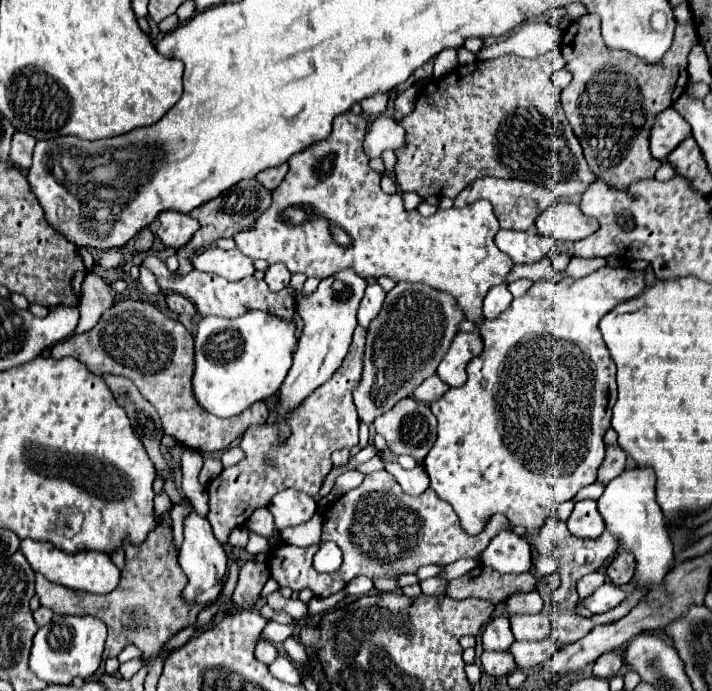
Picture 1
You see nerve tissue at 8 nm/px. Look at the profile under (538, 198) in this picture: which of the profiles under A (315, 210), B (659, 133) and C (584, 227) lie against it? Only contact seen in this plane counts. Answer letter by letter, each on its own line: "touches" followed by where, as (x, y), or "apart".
A: touches (476, 201)
B: apart
C: touches (544, 209)

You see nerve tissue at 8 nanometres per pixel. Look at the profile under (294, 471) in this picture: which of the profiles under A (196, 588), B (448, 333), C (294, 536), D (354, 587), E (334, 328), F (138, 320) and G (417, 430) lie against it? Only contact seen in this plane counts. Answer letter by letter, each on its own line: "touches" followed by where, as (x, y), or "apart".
A: touches (214, 533)
B: touches (360, 377)
C: apart
D: apart
E: touches (313, 391)
F: touches (252, 426)
G: apart

